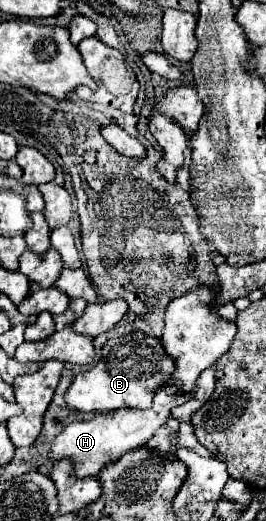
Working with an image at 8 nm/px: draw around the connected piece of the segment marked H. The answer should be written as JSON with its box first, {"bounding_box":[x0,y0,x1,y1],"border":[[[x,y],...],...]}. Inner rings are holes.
{"bounding_box":[41,385,187,477],"border":[[[175,385],[161,387],[155,397],[153,405],[149,409],[117,409],[105,415],[97,415],[91,421],[75,421],[63,429],[63,433],[55,439],[51,447],[51,455],[47,461],[41,463],[41,469],[45,471],[47,467],[53,467],[59,459],[69,457],[73,461],[77,477],[89,477],[89,475],[99,475],[99,471],[109,463],[115,461],[119,455],[123,455],[129,449],[147,445],[147,441],[155,435],[155,431],[169,419],[171,409],[177,405],[183,405],[187,401],[187,393],[179,393]]]}

